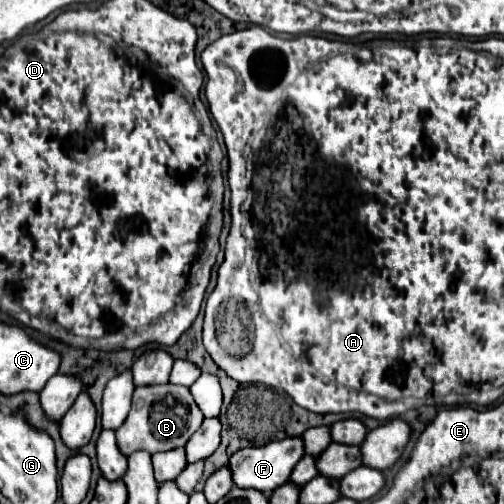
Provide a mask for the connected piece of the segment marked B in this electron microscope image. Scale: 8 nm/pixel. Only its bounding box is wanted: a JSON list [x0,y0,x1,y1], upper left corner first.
[116,384,204,456]

